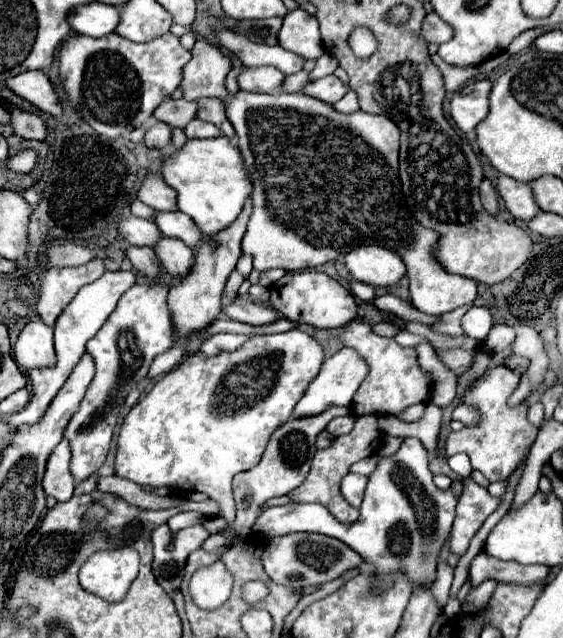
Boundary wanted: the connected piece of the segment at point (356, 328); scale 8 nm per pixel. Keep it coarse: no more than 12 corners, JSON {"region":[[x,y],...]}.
{"region":[[363,318],[339,334],[369,374],[351,412],[397,416],[429,402],[415,348],[377,336]]}

